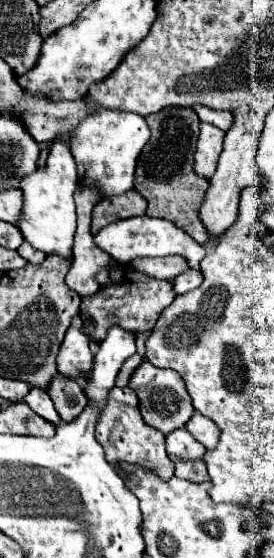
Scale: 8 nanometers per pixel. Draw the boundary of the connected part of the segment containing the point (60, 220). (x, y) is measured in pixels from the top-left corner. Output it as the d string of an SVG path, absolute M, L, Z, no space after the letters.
M61 135L51 143L45 167L37 167L35 173L19 179L19 189L23 191L23 211L19 215L17 227L23 239L47 255L59 253L65 259L73 259L71 253L71 243L75 235L73 193L77 189L77 169L71 151Z

